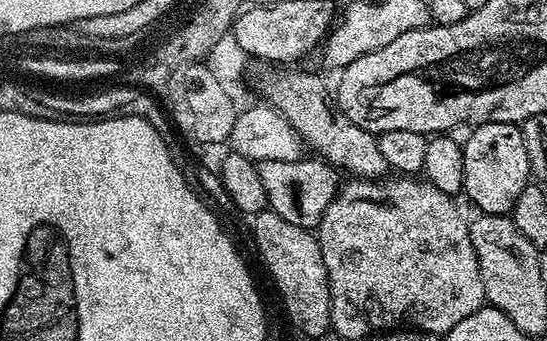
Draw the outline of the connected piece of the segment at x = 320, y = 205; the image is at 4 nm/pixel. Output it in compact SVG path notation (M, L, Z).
M301 156L293 162L266 160L256 163L258 176L266 188L268 209L290 224L298 224L303 230L319 227L326 208L334 200L342 178L335 166L319 156Z

